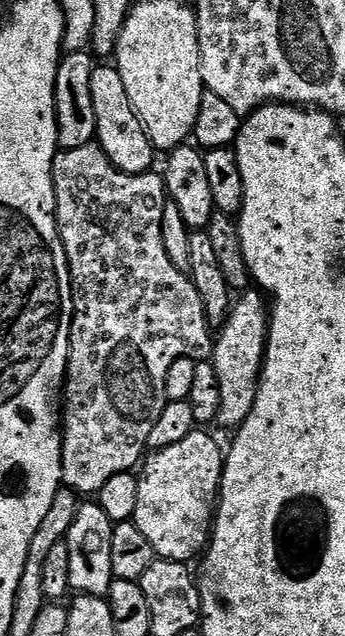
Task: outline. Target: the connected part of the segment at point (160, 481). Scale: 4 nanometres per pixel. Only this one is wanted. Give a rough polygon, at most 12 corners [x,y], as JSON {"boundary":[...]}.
{"boundary":[[192,430],[137,473],[133,523],[157,559],[207,547],[224,452]]}

